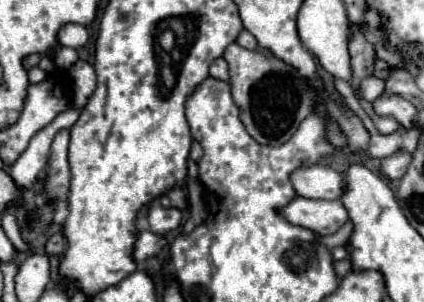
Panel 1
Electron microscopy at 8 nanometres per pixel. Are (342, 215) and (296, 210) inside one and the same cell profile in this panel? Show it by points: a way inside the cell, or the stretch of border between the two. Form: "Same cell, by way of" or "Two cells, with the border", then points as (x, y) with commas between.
Same cell, by way of (302, 205)

